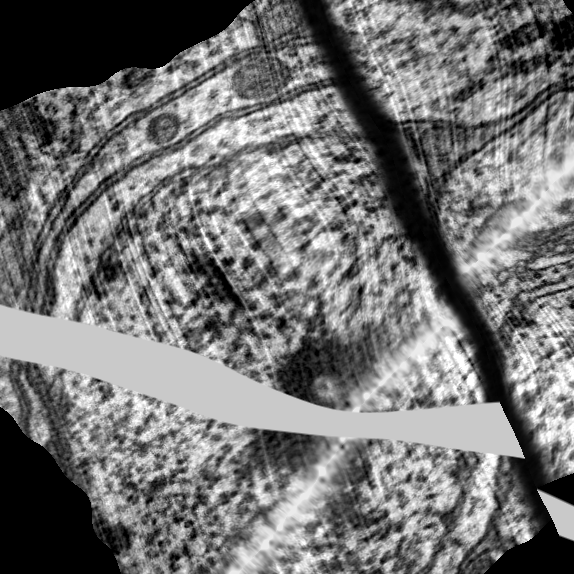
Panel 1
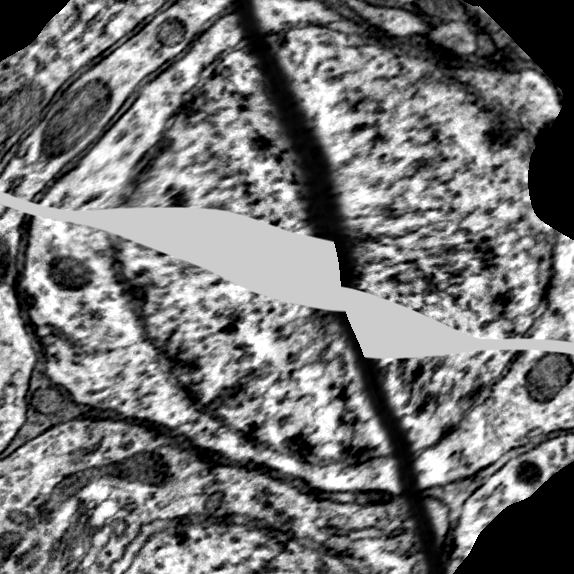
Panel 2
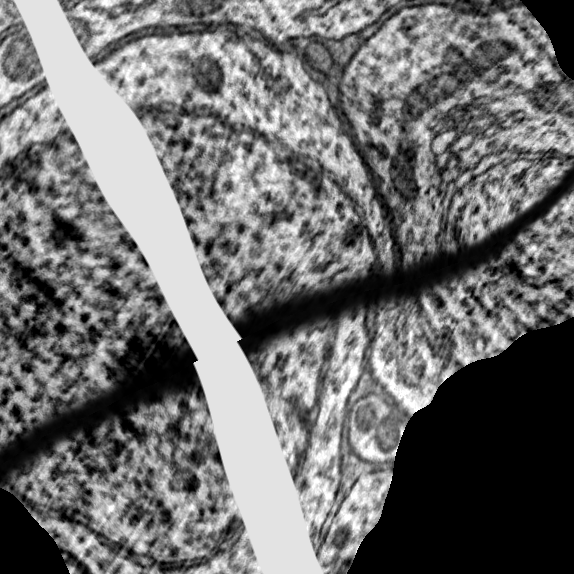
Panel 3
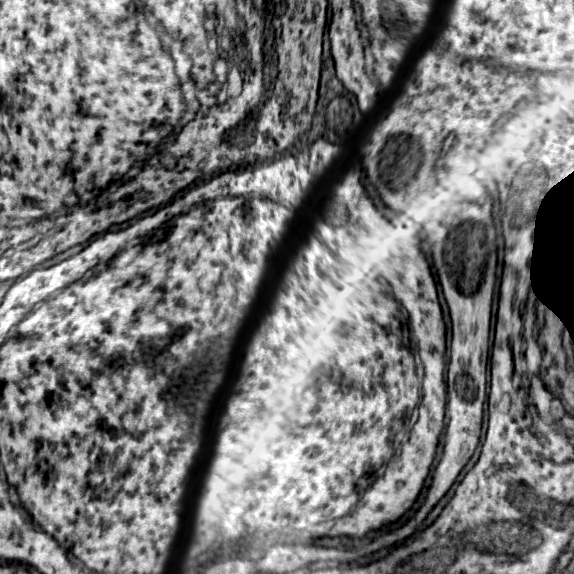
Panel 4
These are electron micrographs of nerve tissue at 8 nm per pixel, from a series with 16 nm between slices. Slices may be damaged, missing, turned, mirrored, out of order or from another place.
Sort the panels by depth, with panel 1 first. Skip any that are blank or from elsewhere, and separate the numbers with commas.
1, 2, 4, 3

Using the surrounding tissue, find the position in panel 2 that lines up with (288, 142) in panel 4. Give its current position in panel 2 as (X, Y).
(112, 423)

